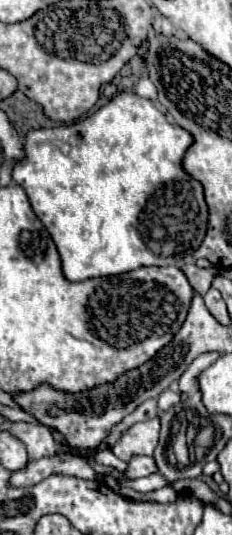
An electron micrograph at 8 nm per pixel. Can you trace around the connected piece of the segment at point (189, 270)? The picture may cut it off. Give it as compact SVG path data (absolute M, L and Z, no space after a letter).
M183 265L181 271L187 275L191 287L195 289L195 293L205 295L211 287L211 281L215 277L215 269L201 269L197 265Z

